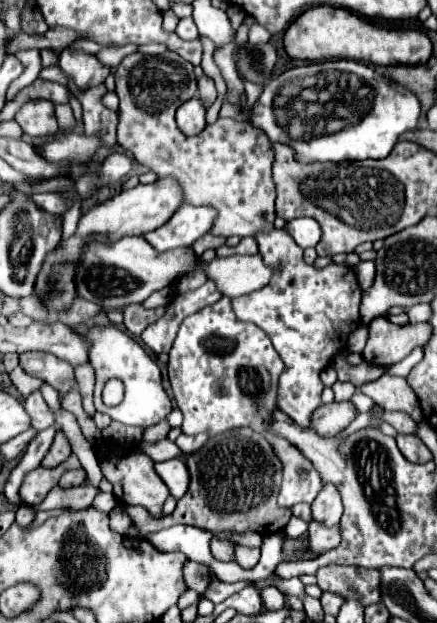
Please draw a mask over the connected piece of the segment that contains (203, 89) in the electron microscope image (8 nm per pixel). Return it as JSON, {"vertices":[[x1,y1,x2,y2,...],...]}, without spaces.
{"vertices":[[209,77,199,79,199,97,203,99,203,103,205,103,207,109,215,103,215,99,217,99,217,89,215,89,213,79,209,79]]}

